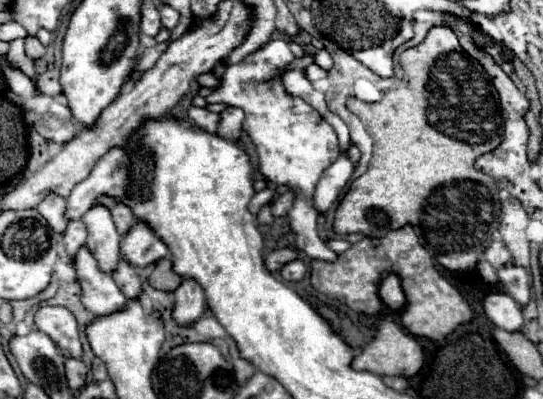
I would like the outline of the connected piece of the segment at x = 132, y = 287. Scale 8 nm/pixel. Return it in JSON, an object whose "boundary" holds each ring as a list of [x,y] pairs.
{"boundary":[[[120,258],[120,266],[116,266],[116,270],[112,272],[112,278],[126,298],[136,298],[142,292],[136,268],[128,266],[128,262],[124,262],[124,258]]]}

